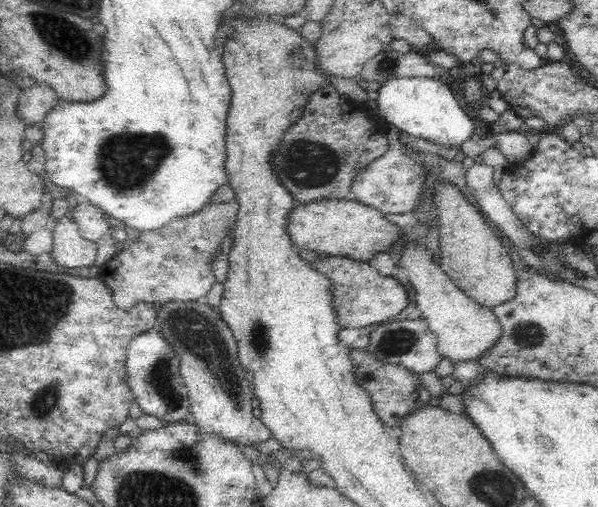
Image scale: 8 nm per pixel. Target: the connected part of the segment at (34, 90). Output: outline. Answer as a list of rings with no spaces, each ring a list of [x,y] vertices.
[[[36,84],[21,91],[18,114],[27,125],[42,123],[60,103],[56,92],[46,84]]]

